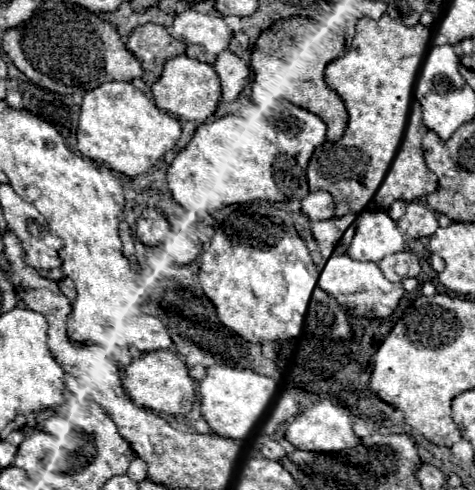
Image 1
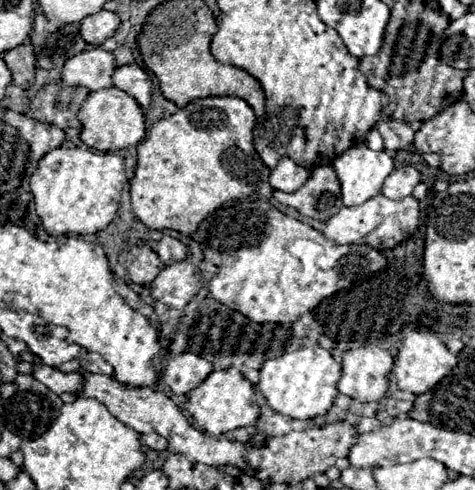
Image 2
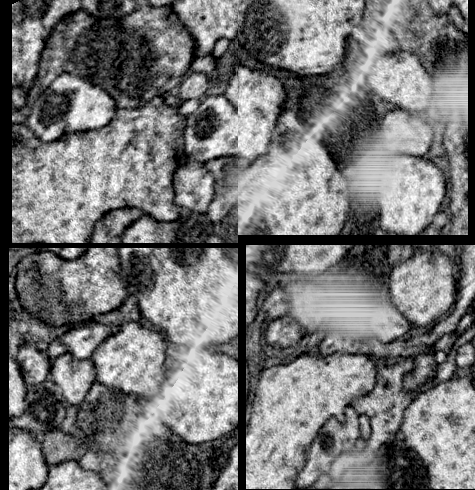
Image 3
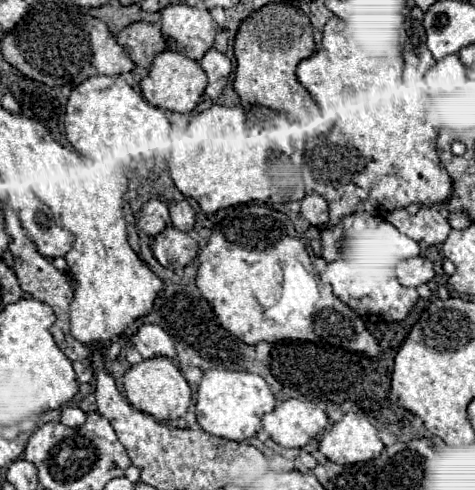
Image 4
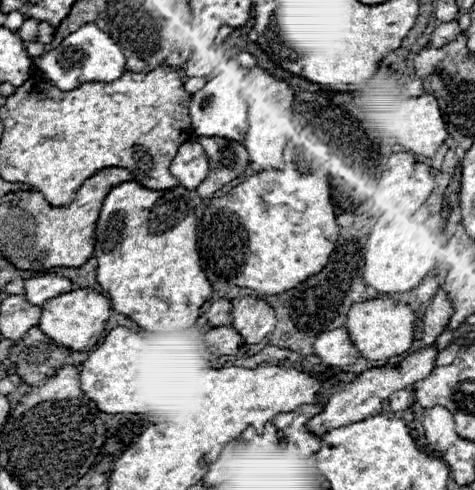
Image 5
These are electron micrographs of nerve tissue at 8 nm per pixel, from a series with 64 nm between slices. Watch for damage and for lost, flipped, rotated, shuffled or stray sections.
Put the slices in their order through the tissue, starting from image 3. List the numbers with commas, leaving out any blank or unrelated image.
3, 5, 2, 1, 4

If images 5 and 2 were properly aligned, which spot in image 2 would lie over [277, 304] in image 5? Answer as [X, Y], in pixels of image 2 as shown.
[201, 300]

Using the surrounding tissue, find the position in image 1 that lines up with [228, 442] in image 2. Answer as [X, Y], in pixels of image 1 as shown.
[144, 415]

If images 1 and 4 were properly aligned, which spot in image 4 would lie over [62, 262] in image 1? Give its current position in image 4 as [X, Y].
[66, 252]

